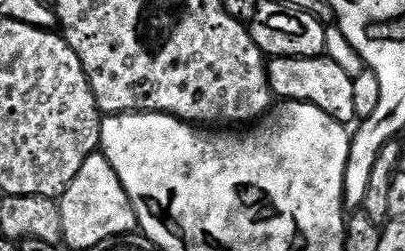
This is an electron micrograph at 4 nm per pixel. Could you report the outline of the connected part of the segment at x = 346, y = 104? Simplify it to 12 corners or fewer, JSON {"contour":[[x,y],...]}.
{"contour":[[325,55],[276,56],[270,91],[324,110],[358,120],[354,77]]}

